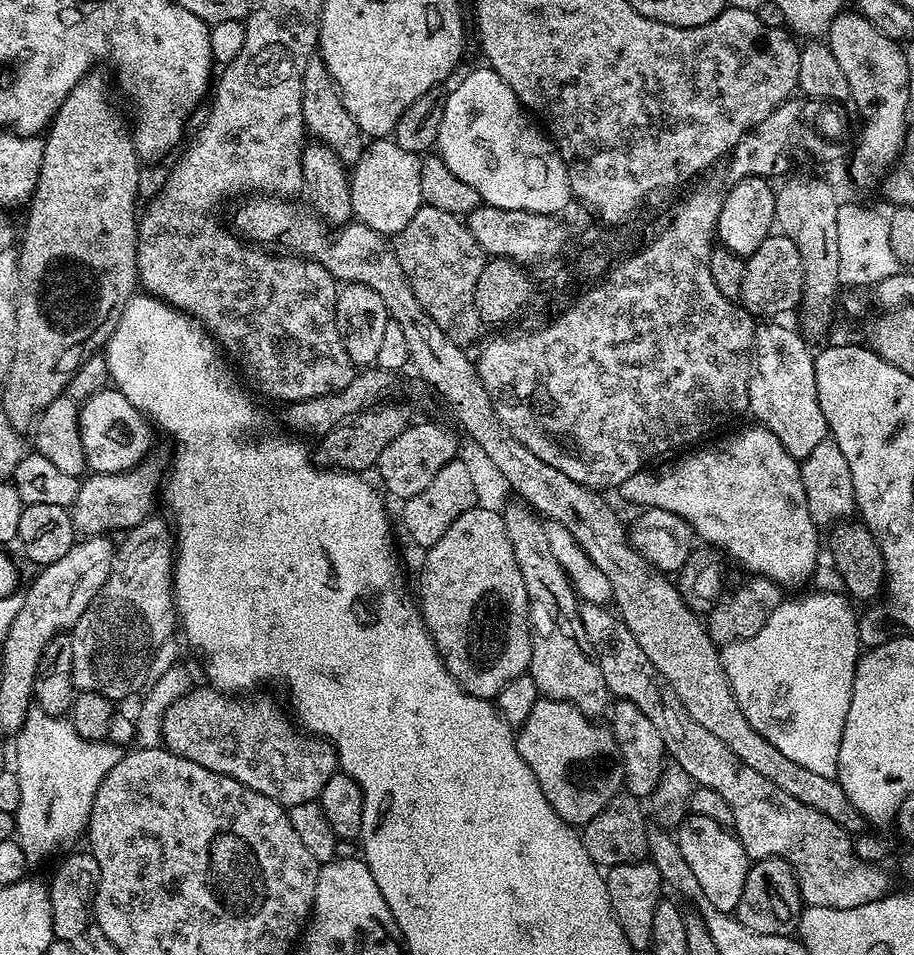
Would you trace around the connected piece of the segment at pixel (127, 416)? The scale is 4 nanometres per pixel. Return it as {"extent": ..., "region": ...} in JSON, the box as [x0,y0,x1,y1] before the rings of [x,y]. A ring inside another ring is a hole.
{"extent":[80,386,154,473],"region":[[[115,386],[98,390],[80,404],[82,450],[86,454],[89,473],[131,472],[153,451],[152,432],[154,428],[148,417],[138,411],[134,402],[130,402],[130,398],[122,395]]]}

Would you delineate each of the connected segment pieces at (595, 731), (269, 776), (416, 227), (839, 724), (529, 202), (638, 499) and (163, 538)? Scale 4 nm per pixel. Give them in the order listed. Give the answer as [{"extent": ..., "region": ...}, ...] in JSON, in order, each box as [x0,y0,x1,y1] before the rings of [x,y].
[{"extent":[515,698,624,826],"region":[[[541,698],[537,700],[534,710],[530,710],[530,718],[519,725],[515,733],[516,749],[522,754],[522,762],[530,766],[534,778],[538,778],[538,786],[542,786],[542,794],[546,794],[546,802],[567,824],[583,826],[601,812],[615,796],[621,795],[624,788],[624,762],[620,759],[620,751],[612,737],[611,727],[604,728],[595,719],[586,717],[572,704],[561,700]]]},{"extent":[160,686,338,809],"region":[[[211,686],[203,687],[193,687],[166,709],[160,730],[163,747],[190,762],[198,762],[198,766],[206,766],[206,770],[226,774],[250,786],[250,790],[283,804],[285,809],[302,802],[319,801],[322,786],[326,786],[326,782],[330,782],[330,778],[338,771],[336,750],[327,740],[301,734],[297,725],[289,717],[288,721],[272,704],[239,704],[236,701],[239,699],[231,695]]]},{"extent":[394,204,486,346],"region":[[[424,204],[406,228],[394,236],[394,247],[398,262],[402,262],[402,270],[414,290],[414,298],[433,314],[460,312],[458,340],[461,345],[468,346],[482,331],[480,315],[474,306],[474,286],[478,274],[482,274],[486,253],[478,246],[474,234],[470,234],[467,223],[446,210]]]},{"extent":[720,592,862,778],"region":[[[816,592],[813,596],[804,596],[801,600],[785,599],[766,618],[766,626],[754,634],[754,638],[746,638],[737,644],[723,645],[720,661],[728,675],[728,681],[732,687],[732,693],[736,699],[736,705],[742,710],[750,722],[750,726],[766,740],[774,750],[780,750],[790,762],[798,762],[798,766],[806,766],[806,770],[814,770],[814,774],[822,774],[826,778],[833,778],[838,766],[838,746],[842,740],[842,730],[846,724],[846,710],[850,710],[850,698],[852,697],[852,687],[854,686],[854,674],[856,673],[856,661],[862,655],[862,645],[860,642],[860,626],[858,623],[858,612],[855,612],[853,601],[847,595],[836,592]]]},{"extent":[436,66,574,216],"region":[[[481,66],[476,68],[473,72],[468,72],[456,84],[456,89],[451,89],[446,98],[446,110],[442,110],[442,130],[438,134],[436,143],[438,145],[438,155],[440,159],[446,162],[446,166],[450,166],[450,170],[454,170],[454,174],[458,174],[458,178],[462,178],[462,182],[466,182],[470,186],[474,186],[474,190],[478,190],[481,201],[495,208],[502,210],[526,210],[534,214],[546,214],[547,216],[554,216],[563,213],[563,208],[568,203],[573,203],[574,197],[572,195],[572,187],[570,186],[570,178],[568,177],[568,168],[564,165],[564,160],[560,153],[556,151],[555,147],[550,146],[550,140],[547,135],[539,127],[535,128],[526,115],[526,109],[520,103],[520,99],[514,94],[514,90],[510,90],[510,86],[506,86],[506,82],[502,82],[502,78],[497,74],[493,68]]]},{"extent":[618,426,822,590],"region":[[[759,426],[751,427],[744,428],[725,440],[713,439],[708,442],[713,444],[700,446],[705,448],[692,450],[697,452],[677,455],[673,464],[661,463],[657,472],[641,470],[630,474],[630,478],[620,484],[618,495],[637,504],[637,509],[640,510],[657,508],[678,514],[699,539],[700,536],[704,539],[701,541],[705,545],[720,549],[729,561],[737,560],[748,574],[764,576],[784,590],[796,588],[811,578],[812,571],[816,568],[816,547],[819,544],[821,547],[822,536],[820,540],[816,533],[819,532],[818,526],[813,522],[810,506],[806,502],[806,490],[800,481],[798,461],[780,445],[774,434],[770,434],[770,430]]]},{"extent":[70,514,178,702],"region":[[[153,514],[148,519],[143,520],[138,526],[127,529],[125,538],[121,544],[115,549],[112,558],[112,569],[106,578],[106,582],[102,586],[102,590],[98,590],[98,594],[94,598],[94,602],[90,602],[90,606],[86,606],[86,610],[82,614],[82,618],[78,618],[78,622],[70,629],[72,637],[72,645],[74,646],[74,670],[72,671],[72,687],[82,692],[97,692],[106,697],[107,700],[119,702],[127,696],[132,696],[136,691],[143,689],[149,683],[148,671],[152,668],[152,659],[160,652],[160,647],[167,642],[172,636],[172,631],[177,631],[178,617],[176,614],[176,602],[172,598],[172,565],[174,563],[174,532],[170,527],[169,521],[159,514]]]}]

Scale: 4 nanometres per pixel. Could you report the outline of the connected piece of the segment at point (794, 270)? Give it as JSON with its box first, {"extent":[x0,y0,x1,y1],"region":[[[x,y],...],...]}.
{"extent":[739,234,804,318],"region":[[[770,234],[744,260],[742,290],[739,303],[753,318],[784,318],[787,312],[795,313],[800,307],[800,295],[804,293],[804,267],[798,254],[798,248],[790,238],[779,234]]]}

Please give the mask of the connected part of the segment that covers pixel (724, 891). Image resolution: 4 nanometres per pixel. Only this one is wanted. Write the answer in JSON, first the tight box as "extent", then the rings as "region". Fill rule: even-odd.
{"extent":[674,814,750,913],"region":[[[689,814],[684,817],[679,828],[675,829],[674,839],[678,850],[682,850],[682,858],[686,858],[690,865],[690,871],[698,877],[698,886],[702,886],[702,894],[706,894],[706,902],[723,912],[735,913],[750,867],[746,850],[735,831],[722,827],[710,818]]]}

